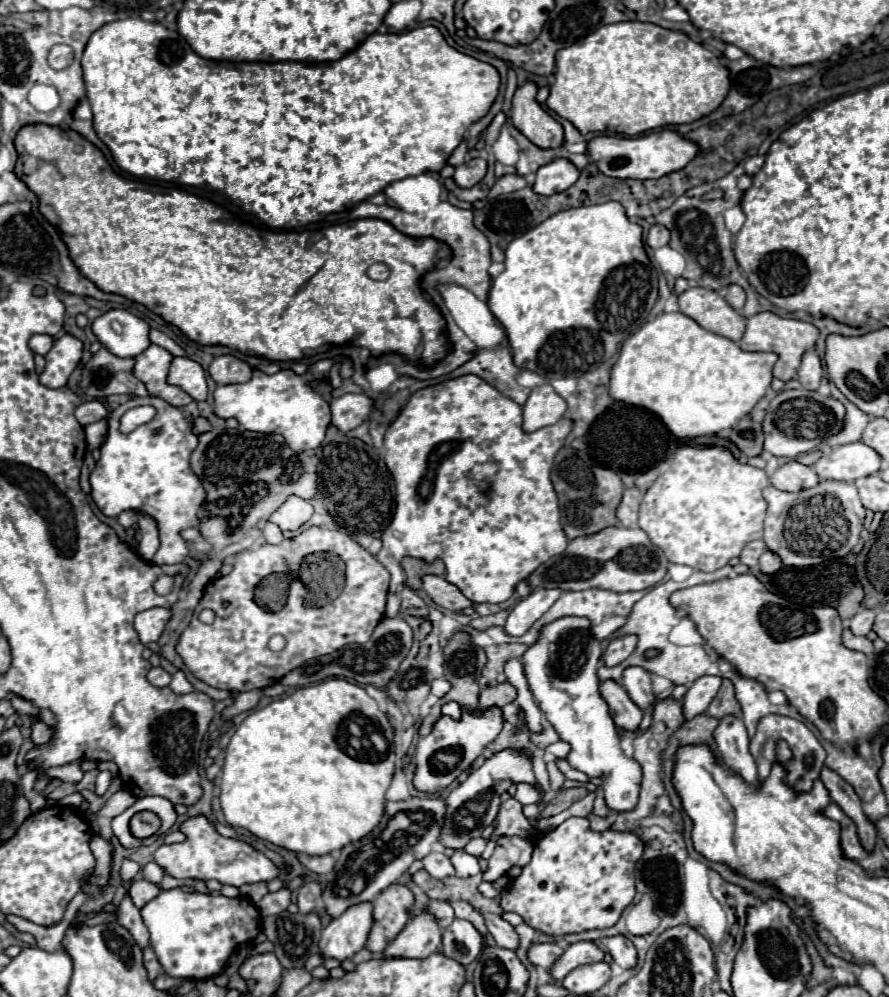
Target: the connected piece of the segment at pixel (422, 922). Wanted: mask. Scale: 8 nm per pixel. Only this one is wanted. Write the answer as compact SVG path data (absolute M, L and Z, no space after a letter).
M418 912L406 928L388 944L384 956L396 958L426 958L440 950L442 928L430 912Z

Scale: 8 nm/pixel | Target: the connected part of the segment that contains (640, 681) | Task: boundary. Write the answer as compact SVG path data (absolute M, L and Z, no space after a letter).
M632 666L624 670L622 686L630 694L630 698L644 710L650 708L650 700L654 700L654 690L652 690L652 676L644 668Z

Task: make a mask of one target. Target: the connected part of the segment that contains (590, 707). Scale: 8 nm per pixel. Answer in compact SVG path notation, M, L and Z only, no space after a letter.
M564 616L546 624L538 640L522 656L524 676L546 720L572 746L568 764L586 772L590 778L604 776L602 790L608 808L624 812L632 810L638 802L642 768L622 752L616 724L606 708L606 700L598 692L600 682L596 670L602 658L602 644L592 636L590 626L590 620L580 616Z

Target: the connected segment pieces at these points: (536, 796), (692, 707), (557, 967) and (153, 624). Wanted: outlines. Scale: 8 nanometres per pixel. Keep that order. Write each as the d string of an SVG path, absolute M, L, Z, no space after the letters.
M520 783L517 785L514 798L524 806L538 802L541 797L535 786L528 783Z
M702 676L702 678L698 678L688 688L688 692L686 692L684 700L682 700L684 718L692 720L692 718L704 714L704 710L710 706L714 696L718 694L720 684L722 684L722 678L718 678L718 676Z
M588 940L576 942L576 944L570 944L568 950L564 950L564 954L552 966L550 974L554 980L562 980L568 972L572 972L578 966L586 966L602 960L604 960L604 950L596 942L588 942Z
M150 608L136 614L134 628L144 644L158 642L158 636L162 636L166 620L170 620L170 608Z

